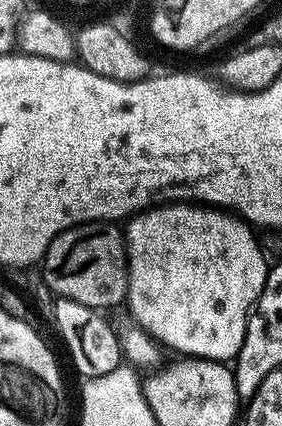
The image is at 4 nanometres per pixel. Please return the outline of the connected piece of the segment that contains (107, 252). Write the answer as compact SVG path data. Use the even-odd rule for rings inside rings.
M117 223L77 224L64 230L48 246L40 261L41 268L55 297L99 310L126 304L130 264L126 260L126 237Z

